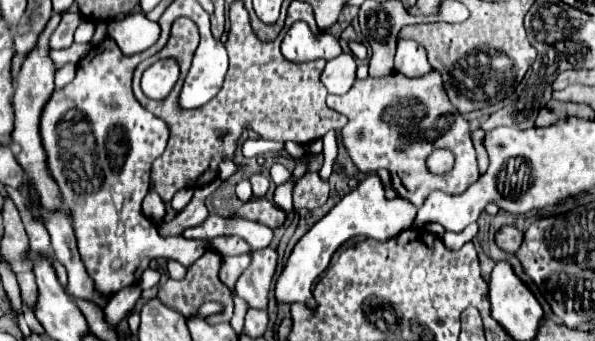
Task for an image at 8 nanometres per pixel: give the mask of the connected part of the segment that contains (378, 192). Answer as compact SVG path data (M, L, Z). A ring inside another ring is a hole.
M367 174L367 178L361 180L361 184L351 190L327 216L323 216L305 236L303 240L293 248L287 260L287 266L283 268L277 286L275 286L275 296L278 303L302 302L308 306L315 307L316 302L312 294L313 282L327 270L331 256L335 250L345 244L351 238L365 236L365 238L375 238L375 240L389 240L401 234L407 226L405 220L405 200L395 198L387 200L383 194L383 184L377 178L377 174Z

